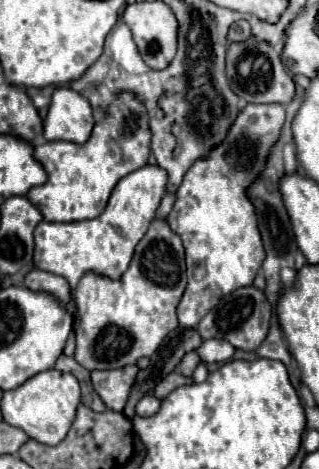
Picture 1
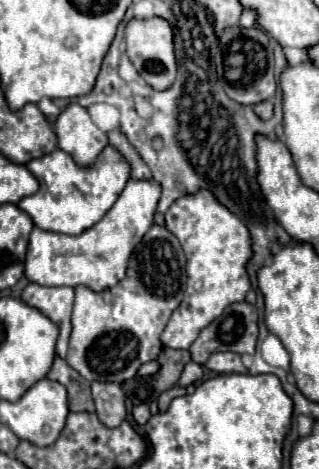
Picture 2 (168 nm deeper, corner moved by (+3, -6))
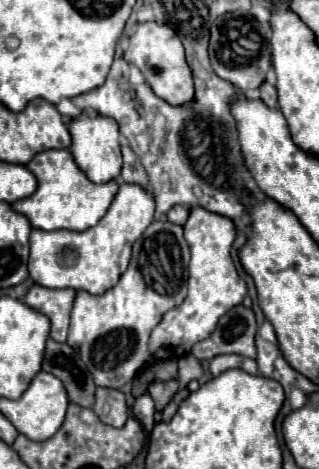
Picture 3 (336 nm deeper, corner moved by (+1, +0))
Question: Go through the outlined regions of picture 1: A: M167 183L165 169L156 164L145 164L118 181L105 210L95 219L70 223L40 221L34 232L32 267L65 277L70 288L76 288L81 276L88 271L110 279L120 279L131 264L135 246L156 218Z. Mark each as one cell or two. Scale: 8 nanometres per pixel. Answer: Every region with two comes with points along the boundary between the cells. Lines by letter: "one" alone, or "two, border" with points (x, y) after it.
A: one

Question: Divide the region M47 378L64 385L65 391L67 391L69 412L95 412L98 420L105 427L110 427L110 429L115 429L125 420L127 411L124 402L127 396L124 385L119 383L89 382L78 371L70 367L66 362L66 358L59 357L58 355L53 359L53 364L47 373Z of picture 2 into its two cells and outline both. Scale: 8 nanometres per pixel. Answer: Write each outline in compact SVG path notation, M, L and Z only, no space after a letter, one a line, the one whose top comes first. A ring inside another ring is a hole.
M55 356L52 367L47 373L47 378L64 385L65 391L67 391L69 412L95 412L95 403L91 395L91 382L70 367L66 358Z
M91 382L91 395L95 403L95 415L105 427L115 429L126 417L126 391L119 383Z

